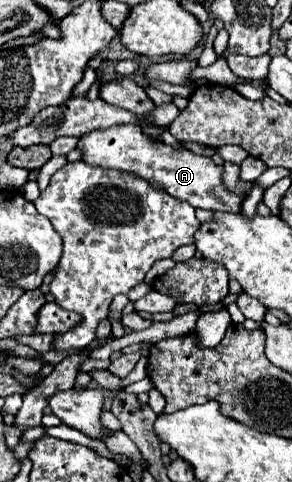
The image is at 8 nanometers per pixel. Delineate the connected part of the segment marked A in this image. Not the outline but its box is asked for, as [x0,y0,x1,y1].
[76,123,242,211]

